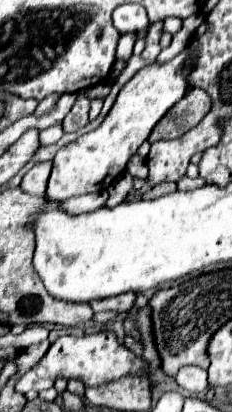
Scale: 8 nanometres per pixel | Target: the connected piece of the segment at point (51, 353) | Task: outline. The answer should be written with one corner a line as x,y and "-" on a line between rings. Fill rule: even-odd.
98,332
90,336
80,336
80,338
60,336
50,346
46,356
34,368
30,368
26,374
20,376
20,380
16,382
16,392
26,394
28,390
40,392
40,390
52,388
58,376
64,376
68,380
80,378
86,386
98,386
102,382
118,380
122,376
146,376
146,364
134,352
120,346
112,332

